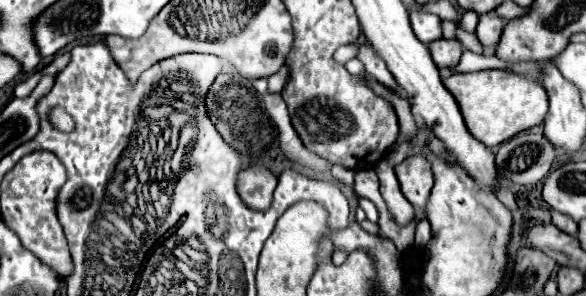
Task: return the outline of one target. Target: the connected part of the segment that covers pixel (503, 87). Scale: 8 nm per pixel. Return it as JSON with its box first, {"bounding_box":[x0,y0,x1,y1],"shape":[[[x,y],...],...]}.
{"bounding_box":[442,71,548,147],"shape":[[[476,71],[476,73],[452,73],[442,79],[444,87],[454,95],[460,105],[460,113],[472,137],[480,139],[484,145],[494,147],[510,137],[526,131],[544,121],[548,111],[548,95],[540,83],[526,79],[508,71]]]}

